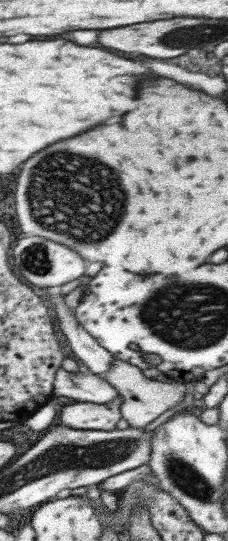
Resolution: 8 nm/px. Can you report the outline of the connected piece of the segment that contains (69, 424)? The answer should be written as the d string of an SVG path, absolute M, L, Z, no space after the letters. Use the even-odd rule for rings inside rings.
M122 398L108 401L107 405L98 403L66 404L57 416L56 424L70 429L91 429L98 431L114 430L121 419L119 406Z

